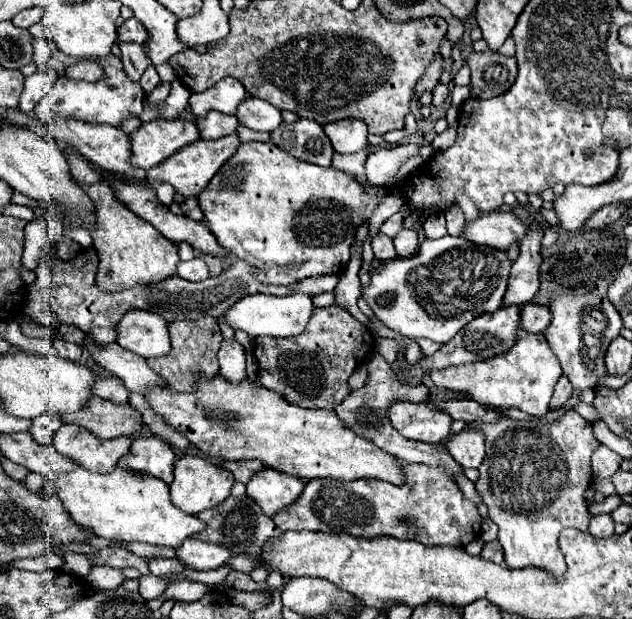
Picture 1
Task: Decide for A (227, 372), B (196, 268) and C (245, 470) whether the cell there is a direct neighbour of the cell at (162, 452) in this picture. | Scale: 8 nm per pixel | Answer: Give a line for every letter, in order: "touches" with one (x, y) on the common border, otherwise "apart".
A: apart
B: apart
C: apart

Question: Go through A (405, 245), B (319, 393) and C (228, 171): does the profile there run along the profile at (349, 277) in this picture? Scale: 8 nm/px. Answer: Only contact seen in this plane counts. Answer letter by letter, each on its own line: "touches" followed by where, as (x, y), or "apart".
A: apart
B: touches (352, 314)
C: touches (349, 259)

